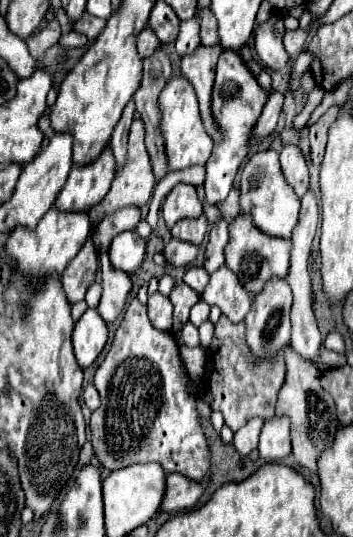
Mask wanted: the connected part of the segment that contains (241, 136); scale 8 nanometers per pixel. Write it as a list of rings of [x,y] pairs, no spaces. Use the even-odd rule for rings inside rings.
[[[221,51],[219,63],[217,63],[217,77],[213,87],[213,117],[217,125],[225,133],[225,141],[217,145],[207,161],[207,175],[205,175],[205,197],[211,205],[223,201],[227,193],[231,191],[231,183],[235,179],[237,169],[247,159],[249,147],[253,139],[253,127],[257,119],[261,117],[261,111],[271,95],[271,91],[263,89],[249,67],[243,63],[243,59],[237,55],[237,51]]]

